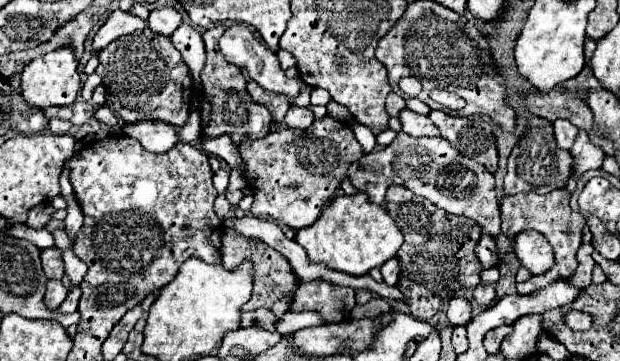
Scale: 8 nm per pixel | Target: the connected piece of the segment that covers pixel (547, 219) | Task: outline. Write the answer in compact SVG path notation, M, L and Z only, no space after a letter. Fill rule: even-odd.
M559 189L551 191L549 195L537 195L535 191L529 193L517 193L517 195L503 195L501 199L501 231L507 235L513 244L513 238L522 231L539 231L555 249L555 267L543 275L535 275L525 283L517 283L517 293L519 295L531 295L545 285L557 281L557 279L567 279L575 269L577 269L577 249L581 247L581 231L585 227L585 217L581 213L575 213L569 207L569 191Z

